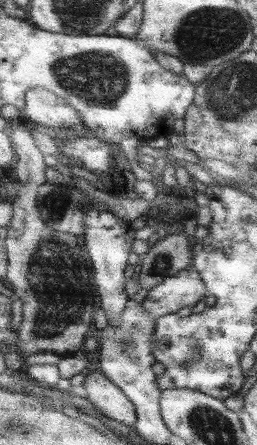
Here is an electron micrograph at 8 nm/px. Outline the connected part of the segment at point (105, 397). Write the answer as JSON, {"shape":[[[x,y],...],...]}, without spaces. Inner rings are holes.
{"shape":[[[101,372],[89,374],[87,382],[87,396],[89,402],[99,408],[99,412],[127,428],[135,428],[135,422],[139,420],[135,404],[129,400],[129,396],[125,396],[125,392],[107,376],[103,376]]]}

